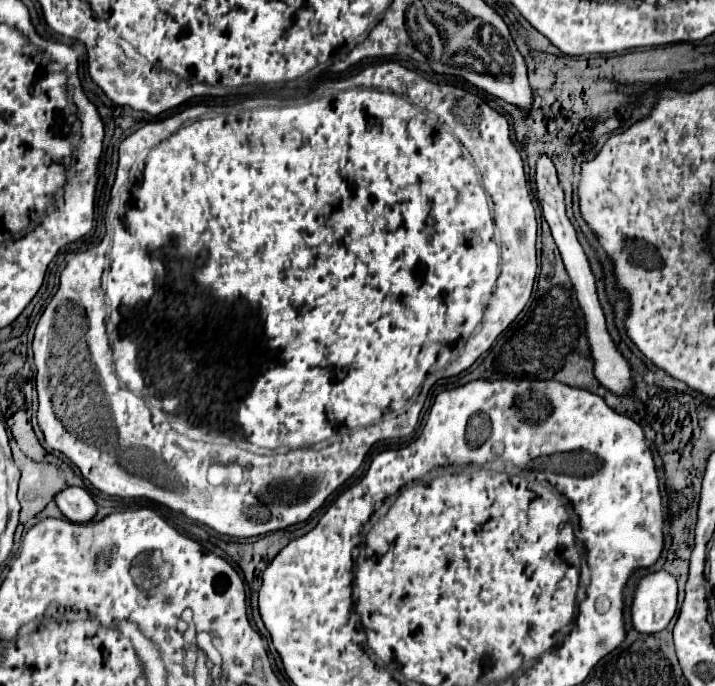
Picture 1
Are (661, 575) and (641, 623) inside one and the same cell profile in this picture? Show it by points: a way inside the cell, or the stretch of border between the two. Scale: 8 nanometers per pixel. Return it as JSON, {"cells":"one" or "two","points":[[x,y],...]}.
{"cells":"one","points":[[639,621]]}

